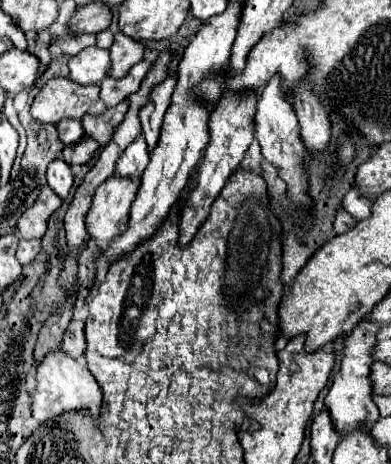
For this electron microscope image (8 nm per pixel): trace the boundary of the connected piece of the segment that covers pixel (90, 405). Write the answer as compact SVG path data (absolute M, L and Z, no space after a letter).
M59 348L45 354L43 360L35 364L35 390L31 394L31 410L39 422L61 416L67 410L79 410L79 408L85 408L93 416L97 416L99 406L101 406L101 388L93 378L93 374L89 372L87 364L83 364L81 360L69 358L69 354L65 354Z

